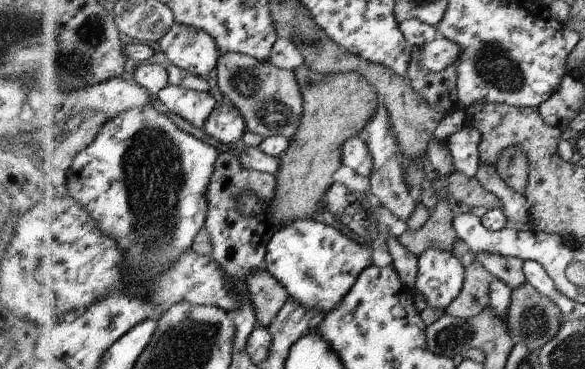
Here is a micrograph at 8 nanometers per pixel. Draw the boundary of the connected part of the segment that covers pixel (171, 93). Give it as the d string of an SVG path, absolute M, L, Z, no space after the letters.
M170 83L158 94L158 97L169 111L202 129L206 127L209 117L220 105L212 93L173 86Z

